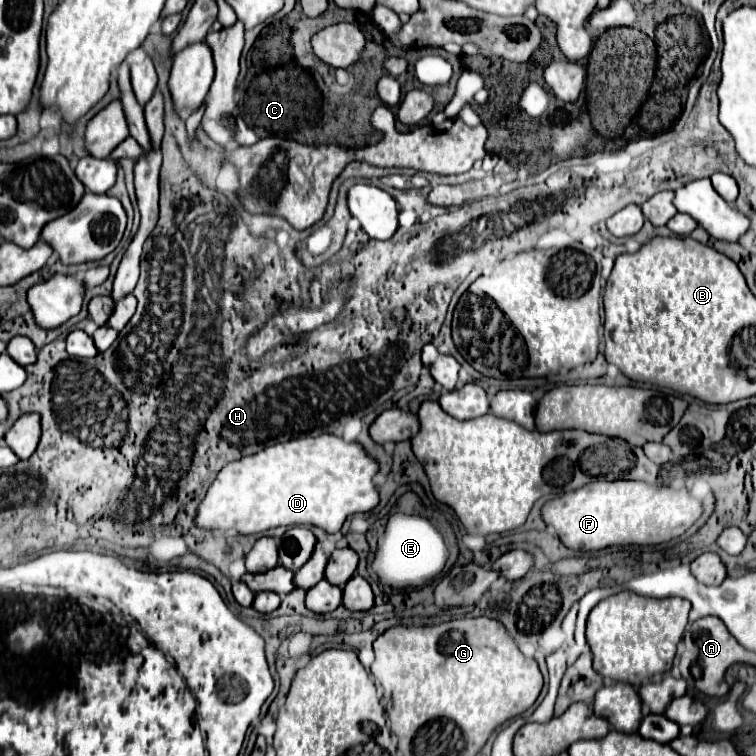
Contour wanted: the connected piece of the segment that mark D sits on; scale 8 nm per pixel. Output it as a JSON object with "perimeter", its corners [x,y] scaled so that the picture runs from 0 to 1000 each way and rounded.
{"perimeter":[[[423,574],[418,579],[392,579],[376,587],[354,590],[333,603],[299,614],[280,638],[272,659],[267,661],[259,683],[259,693],[272,701],[315,701],[317,706],[341,706],[365,696],[413,693],[431,704],[447,704],[455,688],[474,677],[489,677],[503,664],[495,630],[503,614],[492,606],[479,587],[458,585],[442,574]]]}

